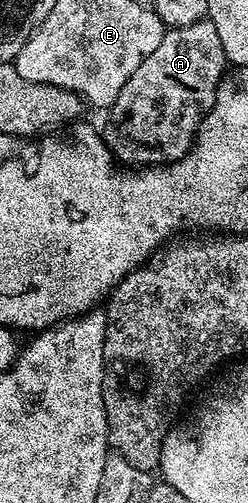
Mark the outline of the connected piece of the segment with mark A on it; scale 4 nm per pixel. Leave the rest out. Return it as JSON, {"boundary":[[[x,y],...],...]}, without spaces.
{"boundary":[[[206,19],[191,23],[191,27],[165,32],[163,43],[159,43],[159,47],[155,47],[155,51],[151,51],[151,55],[147,55],[139,67],[135,67],[135,75],[123,83],[115,103],[107,110],[109,126],[103,129],[103,136],[114,158],[125,167],[160,167],[180,161],[192,149],[197,128],[215,103],[217,84],[226,72],[223,42],[219,39],[219,31],[215,31],[215,23]]]}

